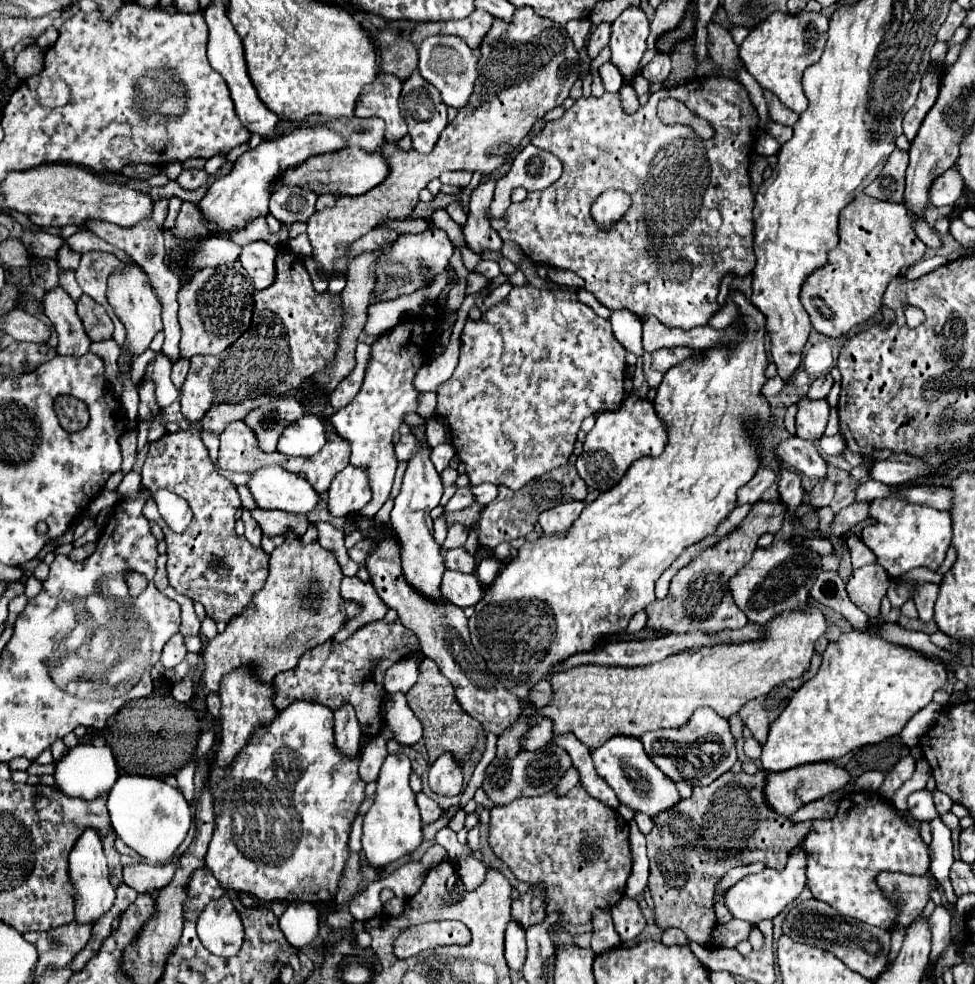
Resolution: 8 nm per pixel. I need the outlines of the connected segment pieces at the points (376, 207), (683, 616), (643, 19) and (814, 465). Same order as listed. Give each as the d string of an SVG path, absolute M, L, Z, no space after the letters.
M522 7L514 11L512 21L494 19L490 31L480 45L478 57L478 81L474 81L474 93L470 105L458 109L458 115L442 131L432 153L420 155L418 151L404 151L396 141L386 141L382 153L390 157L390 177L370 193L358 197L336 197L332 207L316 211L308 219L308 239L316 263L334 275L332 261L344 255L346 247L376 227L382 219L406 219L418 203L418 193L430 179L440 177L444 171L480 171L490 175L504 159L520 145L530 133L534 123L546 115L546 111L562 105L570 87L578 79L578 51L574 49L566 27L556 21L538 17L534 9Z
M776 499L758 501L754 509L748 513L748 517L740 523L740 529L736 533L718 541L714 547L706 549L698 557L694 557L686 567L682 567L674 575L668 595L662 601L654 601L646 609L648 613L646 629L660 631L666 635L692 633L692 631L714 633L718 631L716 621L746 621L748 623L746 615L738 609L738 605L734 605L734 597L730 593L728 583L738 573L738 569L742 569L750 561L760 535L764 531L780 529L784 513L786 513L786 507Z
M632 5L624 9L612 23L612 63L620 69L622 77L632 81L640 73L640 59L646 51L648 37L648 17L642 7Z
M790 437L788 441L782 441L776 445L776 453L784 463L792 465L798 473L802 473L810 479L826 479L828 477L826 461L818 453L816 445L806 439Z

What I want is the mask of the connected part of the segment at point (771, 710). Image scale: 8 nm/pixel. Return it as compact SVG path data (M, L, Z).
M782 683L774 691L748 701L740 709L740 717L744 719L746 727L754 733L756 741L760 741L760 743L766 741L770 723L784 711L784 707L790 701L792 693L794 691L790 689L790 683Z

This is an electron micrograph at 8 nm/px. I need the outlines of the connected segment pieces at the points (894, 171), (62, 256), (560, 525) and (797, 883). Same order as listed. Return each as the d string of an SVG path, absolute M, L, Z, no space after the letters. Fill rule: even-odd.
M896 147L890 153L882 173L864 189L864 193L876 199L882 199L882 201L902 203L906 167L908 167L908 151L902 151Z
M62 247L60 251L58 251L58 265L60 265L60 269L64 269L64 267L70 267L70 269L76 269L78 267L78 263L80 263L80 253L76 253L76 251L72 251L72 247Z
M570 501L570 503L556 505L554 509L540 513L538 525L544 533L558 533L562 529L568 529L578 519L584 507L586 507L584 501Z
M798 847L798 849L794 849L794 853L790 853L790 861L784 871L766 869L762 873L742 877L734 887L730 887L722 895L724 905L728 907L728 901L748 901L740 909L744 917L776 917L804 889L804 885L806 885L806 873L804 873L806 871L806 857L808 857L808 853L802 847Z

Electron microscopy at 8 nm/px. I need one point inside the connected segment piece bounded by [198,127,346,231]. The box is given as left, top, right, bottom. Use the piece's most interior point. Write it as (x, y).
(244, 193)

